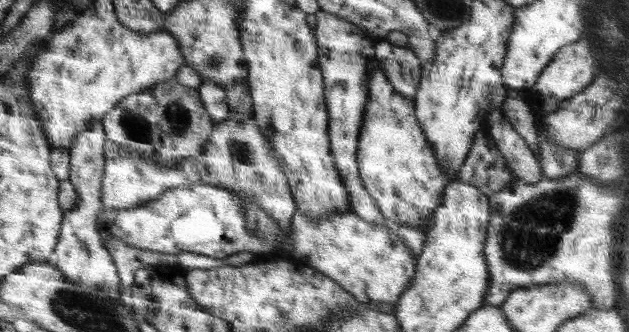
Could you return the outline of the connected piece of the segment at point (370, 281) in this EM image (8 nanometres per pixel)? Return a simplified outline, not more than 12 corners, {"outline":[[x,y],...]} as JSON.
{"outline":[[292,216],[295,258],[394,314],[417,257],[398,224]]}

